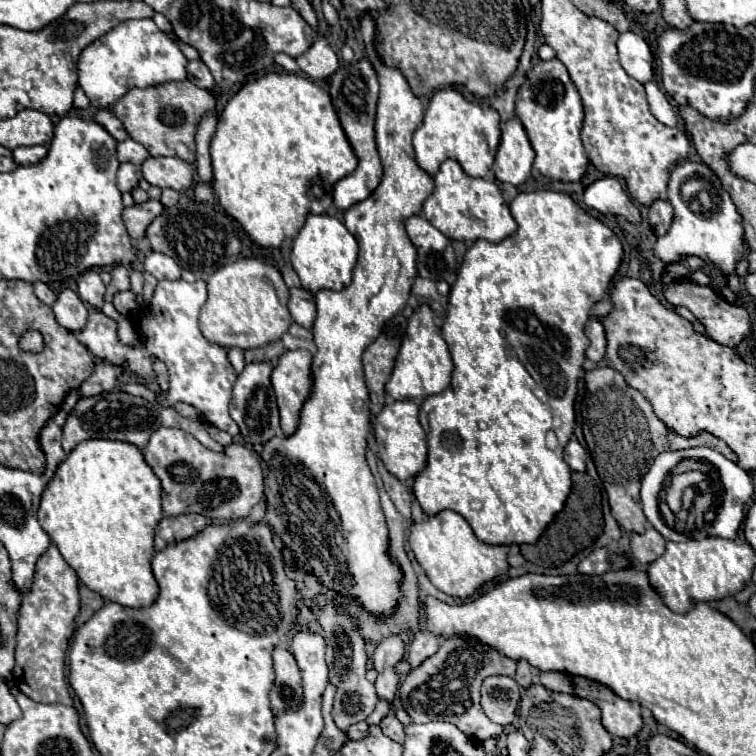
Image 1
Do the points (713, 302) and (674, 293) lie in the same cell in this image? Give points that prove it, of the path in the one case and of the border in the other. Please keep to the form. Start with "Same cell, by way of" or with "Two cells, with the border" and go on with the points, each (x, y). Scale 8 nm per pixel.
Same cell, by way of (693, 299)

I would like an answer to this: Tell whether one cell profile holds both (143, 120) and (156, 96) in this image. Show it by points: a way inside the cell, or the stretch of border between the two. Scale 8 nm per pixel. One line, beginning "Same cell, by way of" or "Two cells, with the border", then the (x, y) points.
Same cell, by way of (153, 111)

